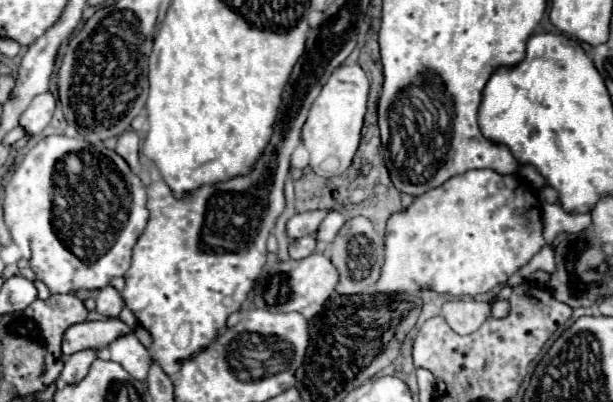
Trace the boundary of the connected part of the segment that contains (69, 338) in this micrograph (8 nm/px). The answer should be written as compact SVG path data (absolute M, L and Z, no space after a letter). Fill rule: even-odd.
M121 319L107 321L85 321L69 327L63 337L63 355L73 355L83 349L103 349L109 347L121 335L131 333L133 327L125 325Z

